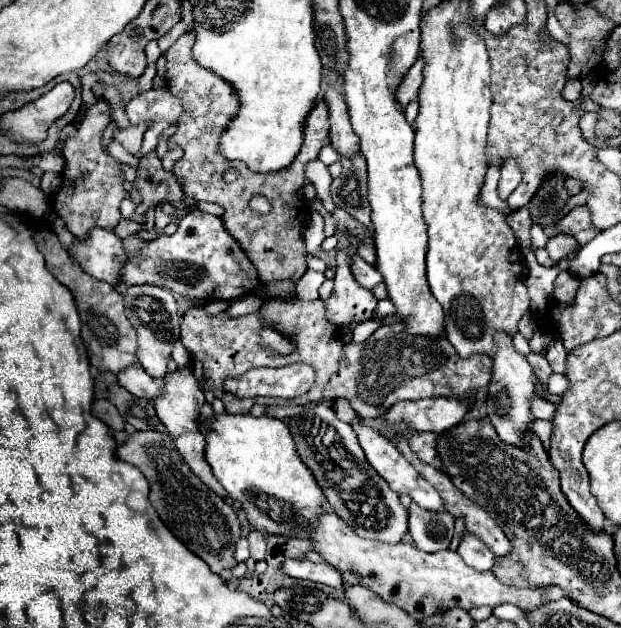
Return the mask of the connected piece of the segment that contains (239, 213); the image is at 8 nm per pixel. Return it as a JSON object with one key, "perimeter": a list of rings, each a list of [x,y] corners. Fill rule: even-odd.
{"perimeter":[[[185,32],[179,40],[167,50],[167,88],[173,96],[177,96],[183,104],[183,114],[175,136],[171,136],[169,144],[179,144],[185,150],[185,156],[173,166],[173,174],[183,180],[183,192],[197,202],[217,202],[225,208],[223,224],[231,236],[237,238],[245,254],[255,264],[259,278],[263,282],[277,280],[299,280],[305,270],[305,244],[303,244],[303,226],[307,218],[307,206],[301,196],[295,192],[305,182],[305,166],[309,160],[319,156],[319,150],[329,144],[329,116],[327,106],[319,100],[315,108],[307,116],[305,124],[305,142],[289,170],[281,170],[277,174],[253,174],[245,164],[235,164],[227,158],[221,158],[217,150],[217,142],[223,126],[229,124],[229,118],[237,112],[237,94],[231,90],[227,82],[221,82],[211,70],[197,66],[193,62],[191,46],[195,42],[193,32]],[[227,170],[237,170],[239,178],[235,182],[225,182],[223,174]],[[253,196],[265,196],[271,202],[269,214],[257,214],[249,208],[249,200]]]}

